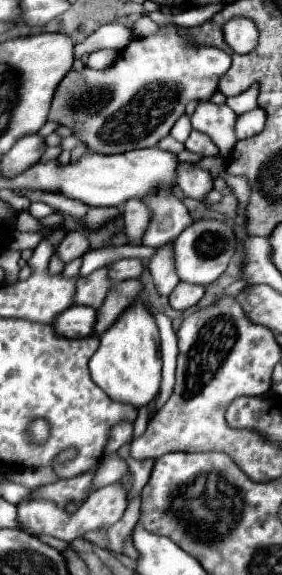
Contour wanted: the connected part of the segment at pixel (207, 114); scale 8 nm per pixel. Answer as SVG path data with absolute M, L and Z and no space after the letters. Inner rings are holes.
M200 102L194 114L190 116L190 120L194 130L210 136L210 140L220 148L220 154L224 158L230 156L234 144L238 142L234 134L236 114L226 104L216 106L216 104Z

